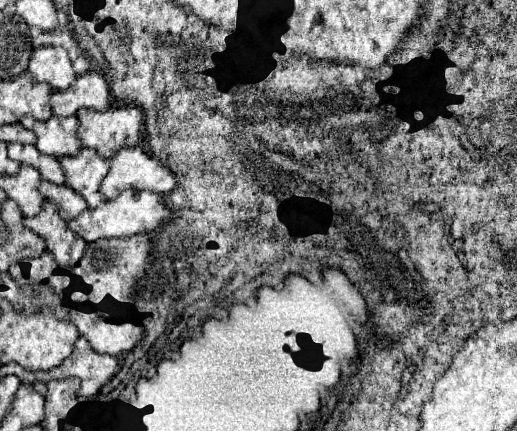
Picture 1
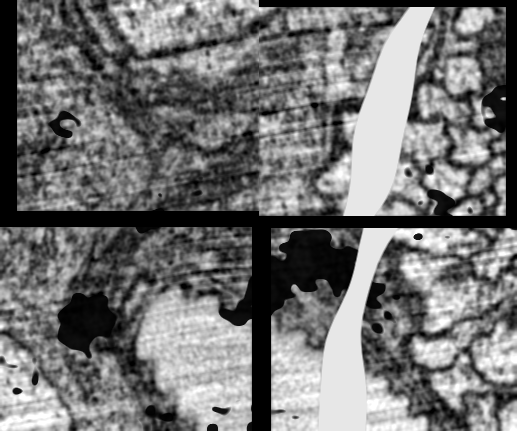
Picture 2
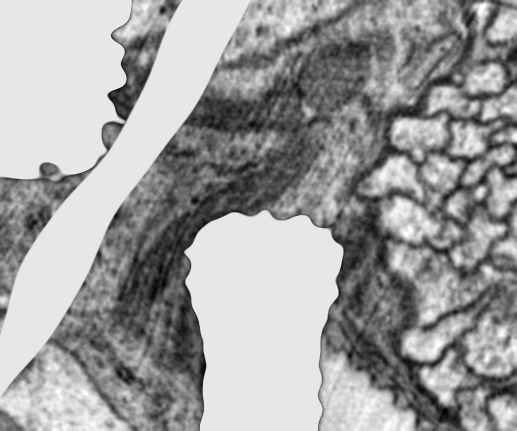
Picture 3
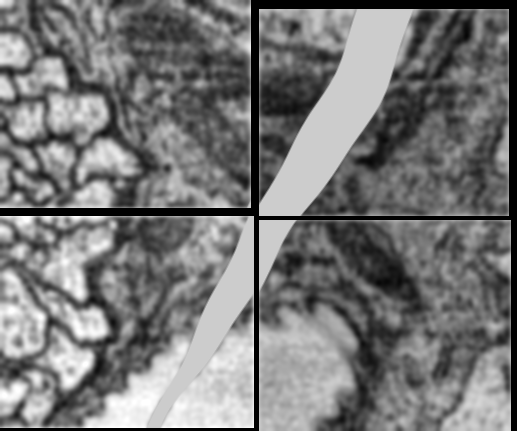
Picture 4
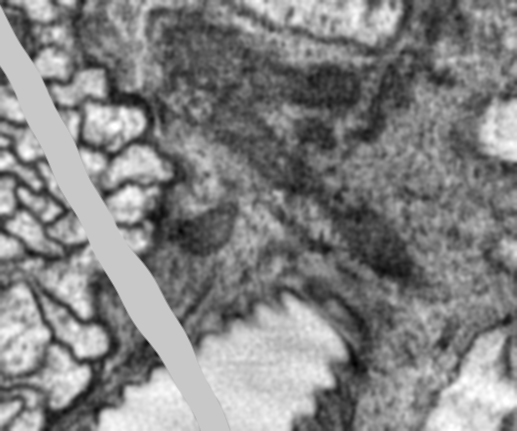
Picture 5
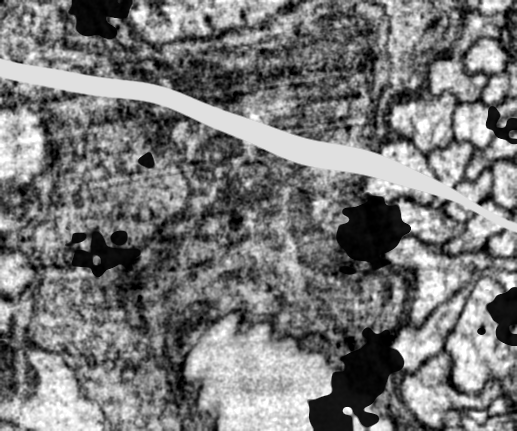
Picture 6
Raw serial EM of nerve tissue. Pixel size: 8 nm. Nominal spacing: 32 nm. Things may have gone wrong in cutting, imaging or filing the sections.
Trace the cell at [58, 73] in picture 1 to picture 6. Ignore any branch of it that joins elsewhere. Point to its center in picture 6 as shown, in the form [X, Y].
[486, 57]

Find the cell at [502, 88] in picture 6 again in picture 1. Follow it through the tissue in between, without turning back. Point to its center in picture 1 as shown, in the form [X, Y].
[22, 97]

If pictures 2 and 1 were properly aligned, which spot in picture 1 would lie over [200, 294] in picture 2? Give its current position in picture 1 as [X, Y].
[275, 289]

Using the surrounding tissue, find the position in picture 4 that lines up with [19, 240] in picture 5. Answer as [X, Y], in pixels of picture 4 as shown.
[7, 226]

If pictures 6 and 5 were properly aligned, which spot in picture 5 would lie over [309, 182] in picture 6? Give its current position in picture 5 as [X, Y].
[220, 161]

